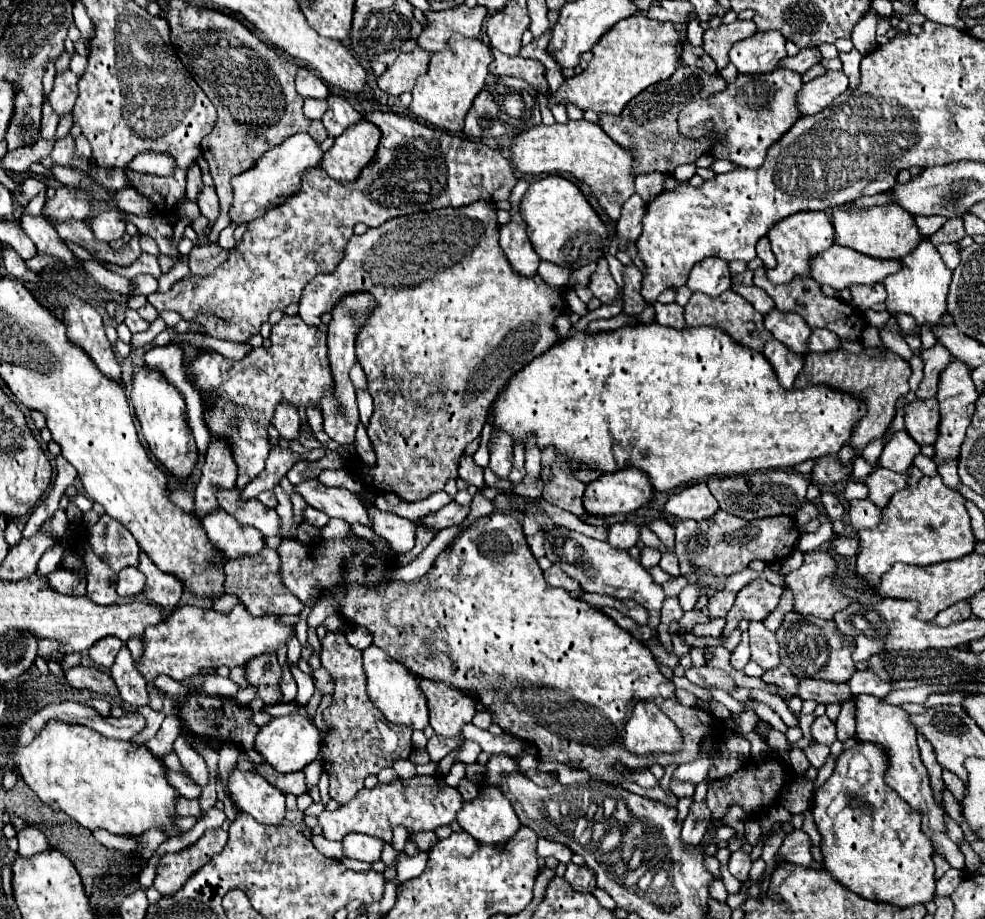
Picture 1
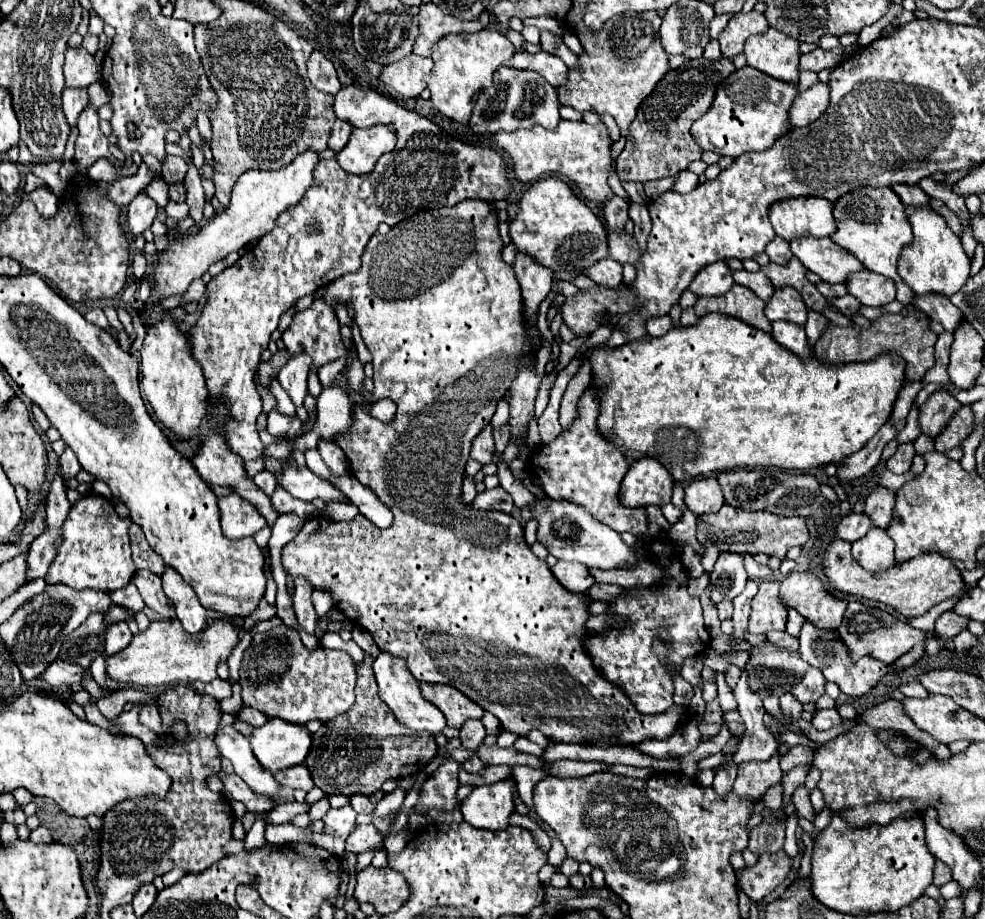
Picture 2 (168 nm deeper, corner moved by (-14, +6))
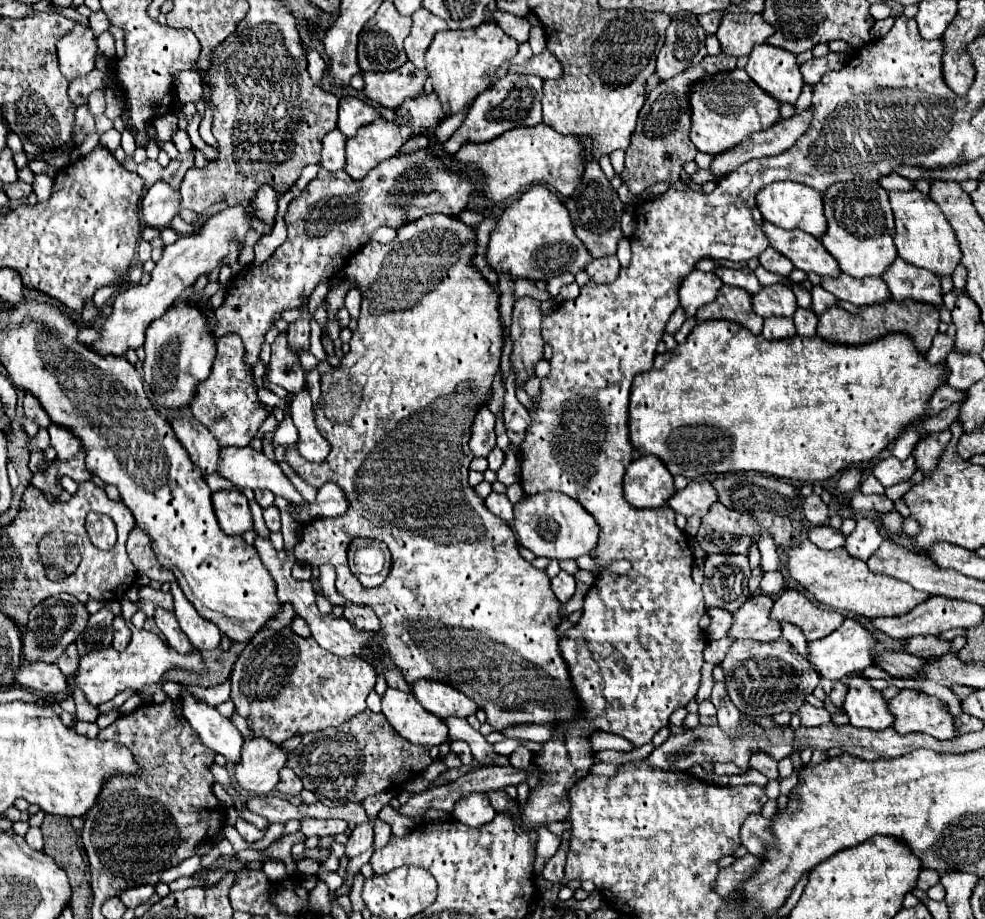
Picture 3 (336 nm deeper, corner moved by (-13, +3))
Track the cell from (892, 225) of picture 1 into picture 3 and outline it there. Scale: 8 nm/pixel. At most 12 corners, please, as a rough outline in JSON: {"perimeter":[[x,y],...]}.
{"perimeter":[[877,182],[825,190],[819,240],[853,278],[897,258],[895,222]]}

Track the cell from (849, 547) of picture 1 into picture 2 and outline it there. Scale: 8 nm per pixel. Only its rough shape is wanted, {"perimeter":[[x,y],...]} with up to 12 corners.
{"perimeter":[[884,529],[852,543],[852,555],[868,571],[894,565],[894,543]]}

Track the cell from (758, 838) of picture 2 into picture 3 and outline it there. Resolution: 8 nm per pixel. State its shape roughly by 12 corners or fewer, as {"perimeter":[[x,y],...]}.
{"perimeter":[[751,814],[741,826],[741,844],[763,856],[771,842],[769,820]]}

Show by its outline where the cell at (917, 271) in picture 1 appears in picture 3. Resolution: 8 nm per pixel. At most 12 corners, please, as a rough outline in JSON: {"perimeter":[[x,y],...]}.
{"perimeter":[[917,188],[889,192],[899,256],[937,276],[961,250],[941,208]]}

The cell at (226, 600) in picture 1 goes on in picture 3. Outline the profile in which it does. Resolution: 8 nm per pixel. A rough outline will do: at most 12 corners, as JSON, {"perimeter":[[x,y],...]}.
{"perimeter":[[285,604],[279,618],[273,618],[267,628],[289,628],[295,618],[291,604]]}

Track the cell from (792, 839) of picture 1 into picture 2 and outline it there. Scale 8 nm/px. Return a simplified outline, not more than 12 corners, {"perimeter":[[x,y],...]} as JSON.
{"perimeter":[[784,849],[760,855],[738,873],[752,901],[774,893],[786,881],[792,859]]}

